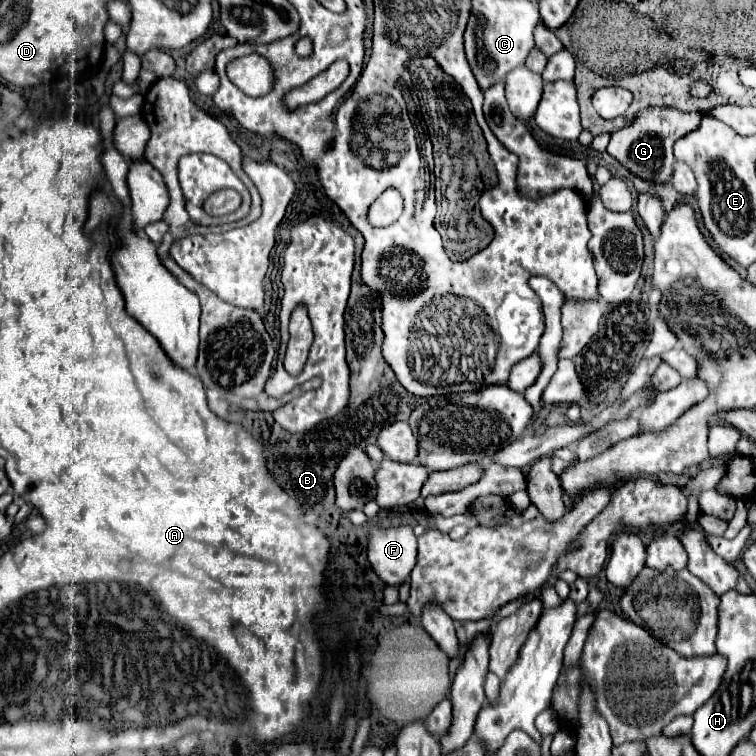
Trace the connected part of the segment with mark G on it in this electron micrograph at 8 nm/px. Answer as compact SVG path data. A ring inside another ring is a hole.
M645 108L639 112L635 122L611 134L607 152L633 176L639 176L651 184L665 184L673 174L673 144L683 138L683 134L697 130L699 122L701 114L697 112L681 112L677 108Z

